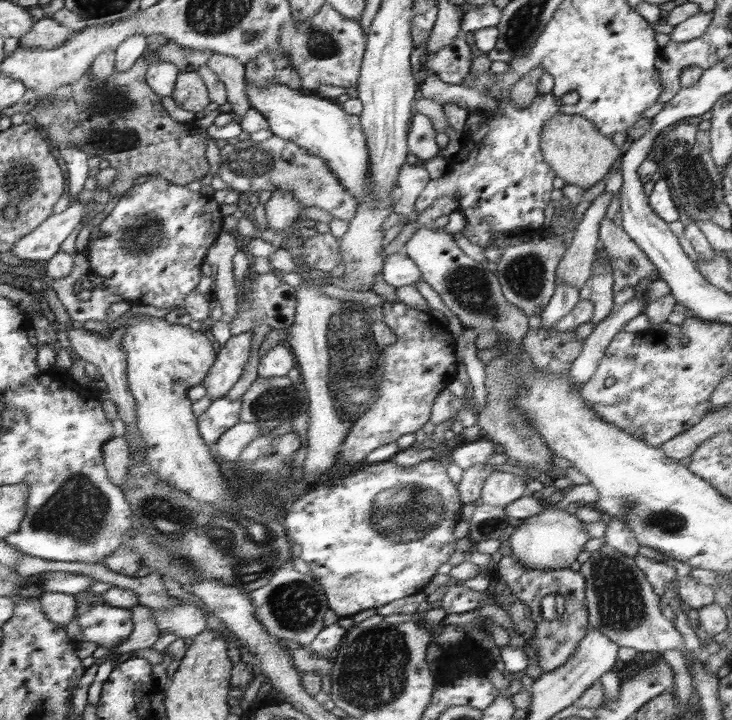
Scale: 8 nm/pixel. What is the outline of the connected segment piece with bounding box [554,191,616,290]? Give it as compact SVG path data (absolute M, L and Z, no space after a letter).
M604 191L586 209L582 220L576 227L570 247L566 249L556 268L555 283L564 283L582 288L591 275L591 267L596 255L599 241L600 222L611 203L616 201L614 193Z

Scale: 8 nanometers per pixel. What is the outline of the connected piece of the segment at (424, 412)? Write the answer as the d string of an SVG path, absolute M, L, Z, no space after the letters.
M384 301L381 306L383 324L390 328L396 341L384 347L380 397L372 400L368 412L355 422L347 440L344 440L340 462L346 464L358 464L378 446L396 442L404 434L420 430L430 418L430 408L434 408L435 398L452 380L456 380L458 362L454 356L452 334L442 324L432 320L430 312L426 314L398 301Z

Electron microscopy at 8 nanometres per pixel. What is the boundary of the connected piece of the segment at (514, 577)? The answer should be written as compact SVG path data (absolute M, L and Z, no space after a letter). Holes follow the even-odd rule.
M512 528L500 538L499 552L502 560L496 564L494 575L510 589L510 592L524 602L532 612L530 616L536 624L534 637L528 639L524 645L524 652L528 658L536 658L538 666L543 673L560 669L567 665L572 656L574 656L579 642L586 636L588 626L590 625L590 609L587 607L587 580L576 567L564 568L550 571L538 571L526 567L516 560L511 554L509 545L509 535L513 532ZM549 594L562 595L566 602L564 604L565 612L554 620L547 620L541 616L541 601Z

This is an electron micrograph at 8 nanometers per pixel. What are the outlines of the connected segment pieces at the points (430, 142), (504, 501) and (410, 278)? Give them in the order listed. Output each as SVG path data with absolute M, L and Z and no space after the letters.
M416 114L410 131L410 152L421 161L436 158L440 152L436 136L432 122L424 114Z
M492 471L484 480L479 499L484 504L504 508L528 494L531 492L526 487L525 477L510 472Z
M396 253L384 258L382 278L396 288L416 286L418 282L422 282L422 272L412 258Z

